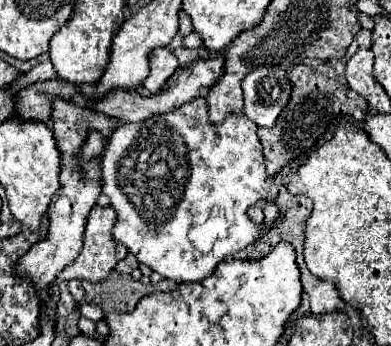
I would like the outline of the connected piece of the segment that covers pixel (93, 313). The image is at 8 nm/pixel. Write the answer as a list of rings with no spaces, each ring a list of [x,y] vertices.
[[[85,302],[85,304],[79,306],[79,310],[81,310],[81,316],[85,316],[85,318],[89,318],[93,322],[97,322],[97,320],[103,318],[103,310],[99,306],[95,306],[95,304],[87,304]]]

